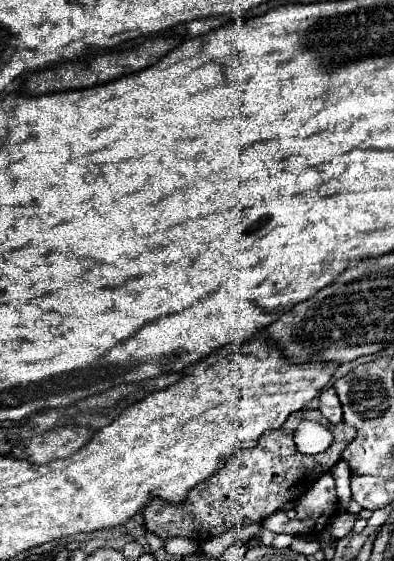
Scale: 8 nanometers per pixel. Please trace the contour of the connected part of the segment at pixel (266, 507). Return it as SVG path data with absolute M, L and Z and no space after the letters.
M317 411L309 413L313 413L313 419L323 423L333 433L333 443L327 447L327 451L319 455L301 455L295 449L293 433L297 429L297 423L305 419L305 413L293 413L283 423L281 429L265 431L257 447L237 451L221 471L193 487L183 503L171 503L169 507L165 499L153 499L143 511L147 531L159 535L165 541L173 537L201 537L201 535L205 535L207 541L215 535L221 535L229 527L243 525L245 521L261 523L279 509L285 509L299 495L303 495L323 473L331 471L331 467L341 459L341 451L355 437L353 427L345 423L333 425L327 419L323 419Z

